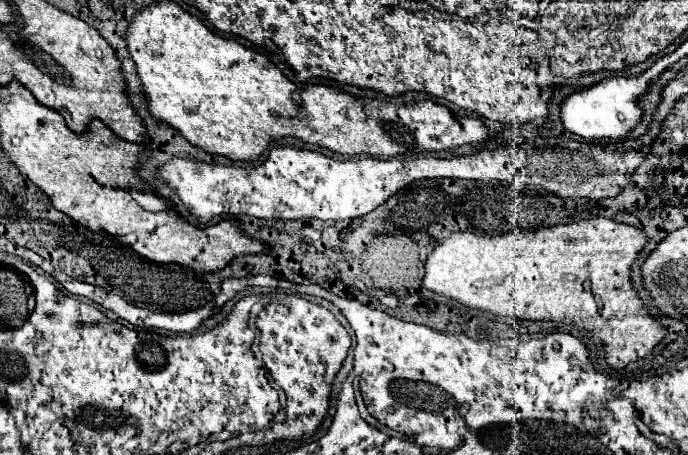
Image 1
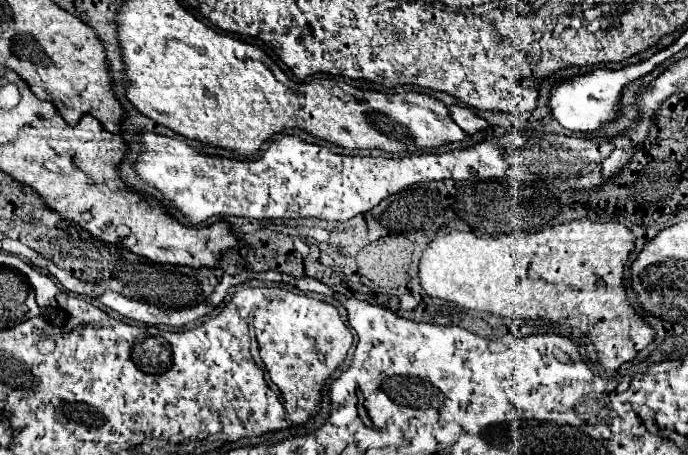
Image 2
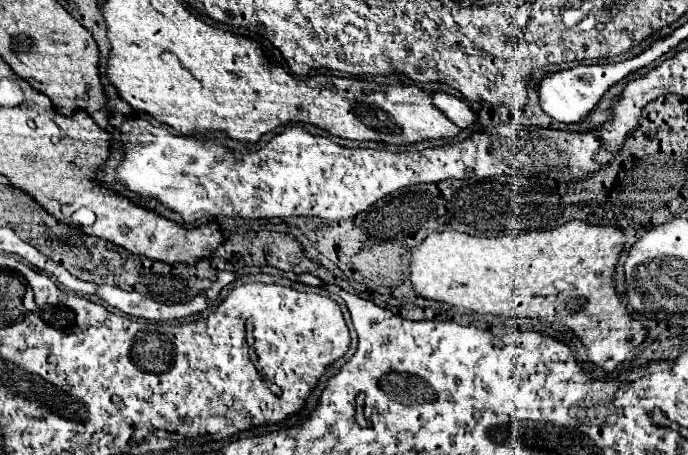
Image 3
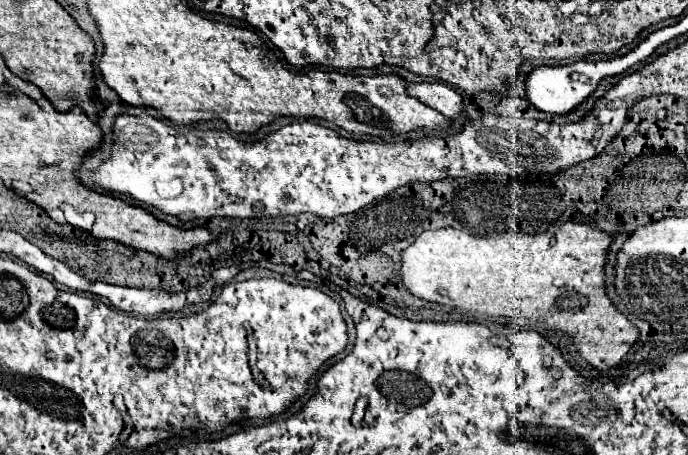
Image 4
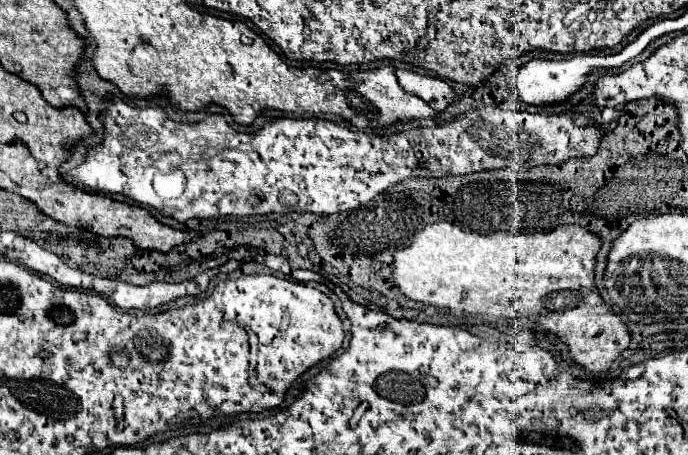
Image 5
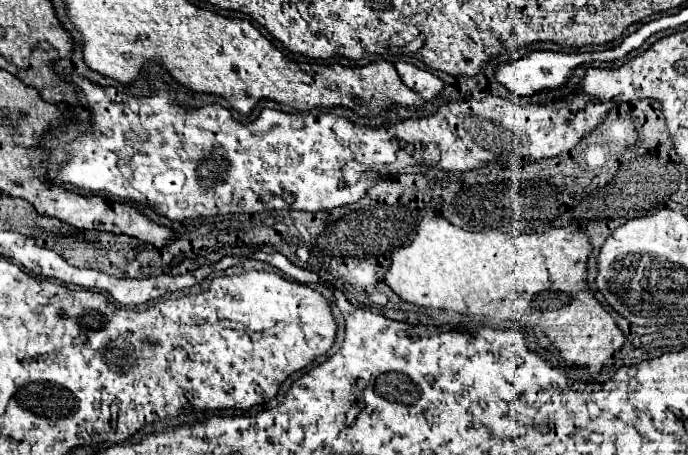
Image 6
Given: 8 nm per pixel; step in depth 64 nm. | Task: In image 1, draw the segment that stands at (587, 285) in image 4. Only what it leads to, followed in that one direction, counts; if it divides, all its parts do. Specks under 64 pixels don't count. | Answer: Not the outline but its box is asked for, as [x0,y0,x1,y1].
[424,218,666,368]

